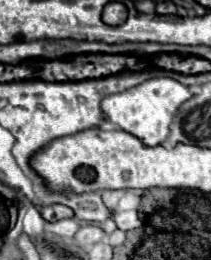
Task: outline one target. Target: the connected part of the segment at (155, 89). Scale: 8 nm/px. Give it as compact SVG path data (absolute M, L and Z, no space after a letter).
M154 77L154 79L148 79L140 85L136 85L136 87L126 89L122 93L114 93L114 95L104 97L102 111L110 121L118 123L124 131L142 139L144 145L154 147L154 145L160 145L166 141L166 137L170 135L170 125L172 125L172 119L174 119L178 107L184 101L188 101L190 97L192 97L190 89L182 83L178 83L176 79Z

